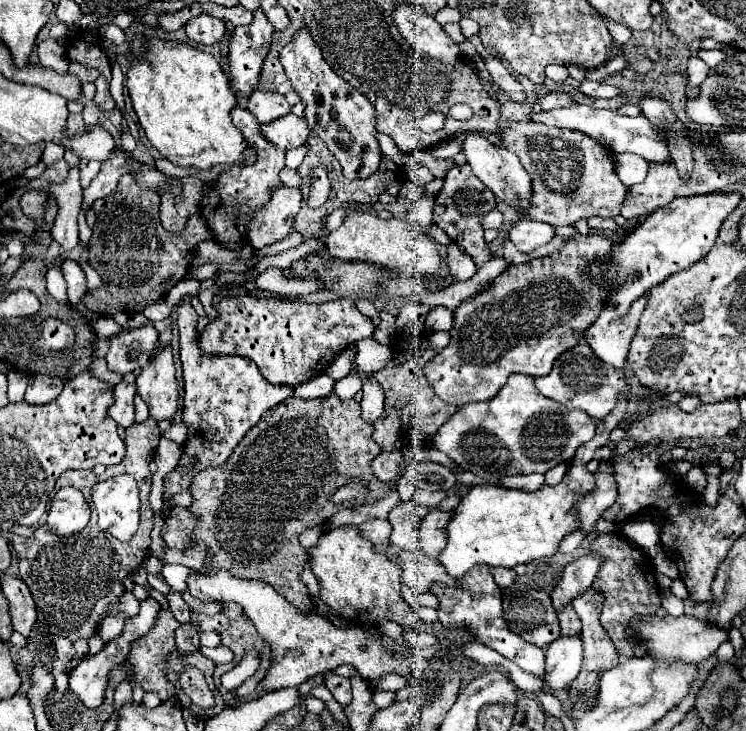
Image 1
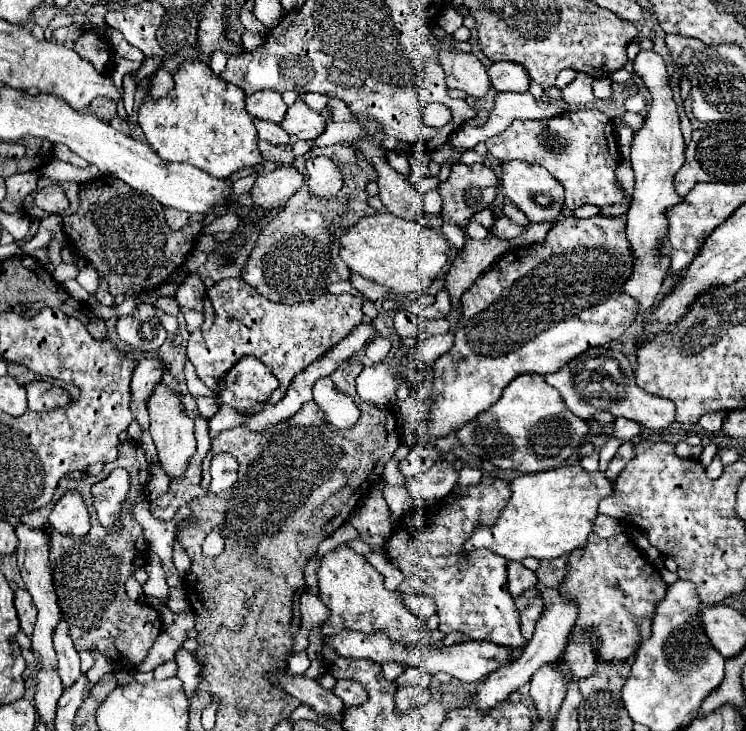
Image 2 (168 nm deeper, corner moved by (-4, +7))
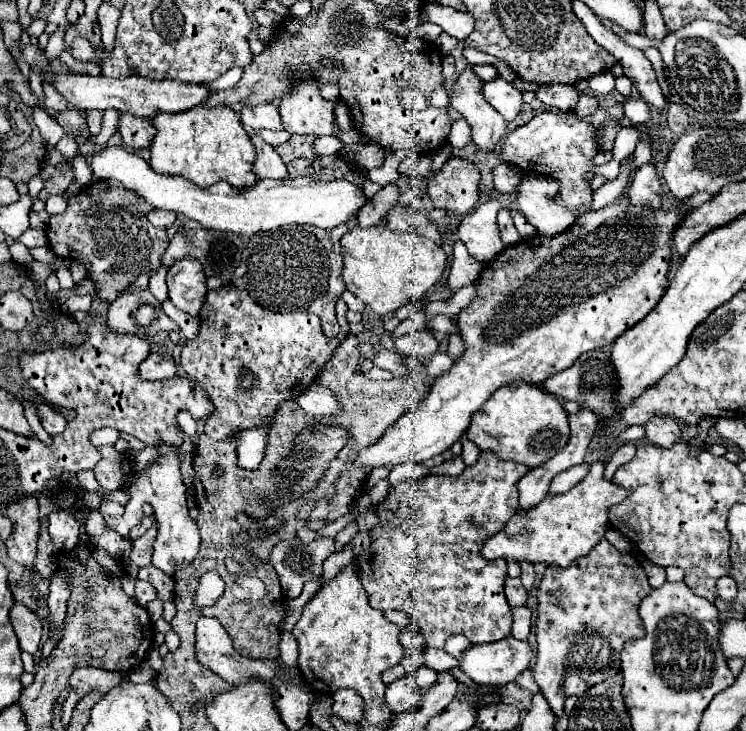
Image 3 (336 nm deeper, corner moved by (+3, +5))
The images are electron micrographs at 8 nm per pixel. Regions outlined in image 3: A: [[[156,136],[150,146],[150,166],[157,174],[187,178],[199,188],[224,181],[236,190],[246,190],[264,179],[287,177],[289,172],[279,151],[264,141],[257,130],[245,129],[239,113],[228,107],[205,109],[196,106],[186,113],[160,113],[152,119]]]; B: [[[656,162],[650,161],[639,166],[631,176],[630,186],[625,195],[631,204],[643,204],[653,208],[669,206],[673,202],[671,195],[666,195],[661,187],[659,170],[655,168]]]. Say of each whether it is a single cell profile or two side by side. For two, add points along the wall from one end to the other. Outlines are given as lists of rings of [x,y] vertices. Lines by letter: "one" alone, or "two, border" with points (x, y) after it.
A: two, border (246, 129), (245, 131), (256, 151), (252, 171), (259, 180)
B: one

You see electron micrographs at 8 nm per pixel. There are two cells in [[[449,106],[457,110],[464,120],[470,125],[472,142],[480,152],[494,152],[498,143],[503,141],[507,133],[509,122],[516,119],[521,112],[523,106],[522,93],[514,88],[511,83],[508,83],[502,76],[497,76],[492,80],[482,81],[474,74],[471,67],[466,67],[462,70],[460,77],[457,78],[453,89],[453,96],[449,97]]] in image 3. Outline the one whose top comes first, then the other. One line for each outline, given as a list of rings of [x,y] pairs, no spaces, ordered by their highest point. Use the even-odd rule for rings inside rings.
[[[466,67],[462,70],[460,77],[457,78],[453,89],[453,96],[449,97],[449,106],[457,110],[464,120],[470,125],[472,142],[480,152],[494,152],[498,143],[503,141],[507,133],[507,126],[509,122],[505,120],[495,108],[490,106],[484,95],[481,93],[483,81],[474,74],[471,67]]]
[[[502,76],[483,81],[481,93],[486,102],[495,108],[507,122],[516,119],[521,112],[523,106],[522,93]]]

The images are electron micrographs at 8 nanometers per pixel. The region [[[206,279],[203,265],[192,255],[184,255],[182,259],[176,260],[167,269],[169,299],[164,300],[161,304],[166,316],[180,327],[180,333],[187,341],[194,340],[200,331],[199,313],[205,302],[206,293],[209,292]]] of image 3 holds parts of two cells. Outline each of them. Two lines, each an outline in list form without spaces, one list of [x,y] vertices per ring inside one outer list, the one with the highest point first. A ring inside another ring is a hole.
[[[184,255],[167,269],[167,287],[172,305],[185,314],[199,317],[200,309],[205,302],[205,270],[201,262],[192,255]]]
[[[170,299],[164,300],[161,304],[166,316],[180,327],[180,333],[187,341],[192,341],[196,338],[196,336],[198,336],[200,331],[199,317],[185,314],[182,310],[172,305]]]

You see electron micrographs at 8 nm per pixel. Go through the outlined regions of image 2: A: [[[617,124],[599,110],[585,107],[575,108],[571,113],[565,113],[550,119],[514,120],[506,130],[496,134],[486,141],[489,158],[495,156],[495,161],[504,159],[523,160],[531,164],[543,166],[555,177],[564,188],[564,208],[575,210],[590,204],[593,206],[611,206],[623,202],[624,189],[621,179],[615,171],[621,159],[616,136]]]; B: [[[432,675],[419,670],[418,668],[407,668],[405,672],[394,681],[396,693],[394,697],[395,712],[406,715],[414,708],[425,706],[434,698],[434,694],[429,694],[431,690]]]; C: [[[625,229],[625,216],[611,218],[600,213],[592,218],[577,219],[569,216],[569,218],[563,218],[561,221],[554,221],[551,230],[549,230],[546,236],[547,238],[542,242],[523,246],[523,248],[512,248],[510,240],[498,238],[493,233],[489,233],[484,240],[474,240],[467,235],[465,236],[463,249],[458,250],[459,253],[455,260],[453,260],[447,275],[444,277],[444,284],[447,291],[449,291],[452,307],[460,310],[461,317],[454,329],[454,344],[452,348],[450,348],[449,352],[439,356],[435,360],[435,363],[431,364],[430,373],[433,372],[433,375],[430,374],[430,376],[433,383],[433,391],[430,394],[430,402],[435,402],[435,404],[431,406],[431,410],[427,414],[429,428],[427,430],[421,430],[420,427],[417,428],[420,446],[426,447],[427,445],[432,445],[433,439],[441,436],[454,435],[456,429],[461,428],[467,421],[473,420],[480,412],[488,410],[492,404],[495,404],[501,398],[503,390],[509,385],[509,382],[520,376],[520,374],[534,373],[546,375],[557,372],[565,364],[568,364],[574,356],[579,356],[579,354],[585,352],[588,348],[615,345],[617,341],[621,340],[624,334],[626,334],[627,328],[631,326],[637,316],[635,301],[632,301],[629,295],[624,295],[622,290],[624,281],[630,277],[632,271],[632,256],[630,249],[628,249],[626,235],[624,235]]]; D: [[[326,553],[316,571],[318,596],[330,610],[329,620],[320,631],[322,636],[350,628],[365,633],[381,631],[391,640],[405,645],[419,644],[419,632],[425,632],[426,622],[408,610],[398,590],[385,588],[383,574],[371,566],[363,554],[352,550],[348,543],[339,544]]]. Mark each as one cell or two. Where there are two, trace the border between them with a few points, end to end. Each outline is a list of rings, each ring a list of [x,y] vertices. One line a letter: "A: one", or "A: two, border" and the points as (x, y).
A: one
B: two, border (430, 688), (412, 684), (396, 689)
C: two, border (511, 248), (460, 296), (459, 309)
D: one

